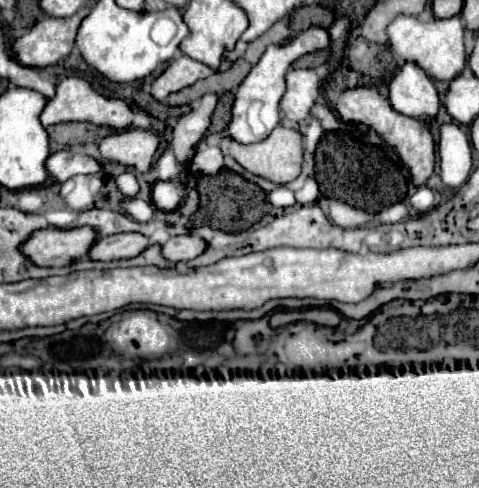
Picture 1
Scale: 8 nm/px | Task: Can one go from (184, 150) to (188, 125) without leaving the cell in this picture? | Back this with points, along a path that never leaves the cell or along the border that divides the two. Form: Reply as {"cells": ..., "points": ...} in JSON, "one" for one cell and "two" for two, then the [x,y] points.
{"cells":"one","points":[[181,133]]}

